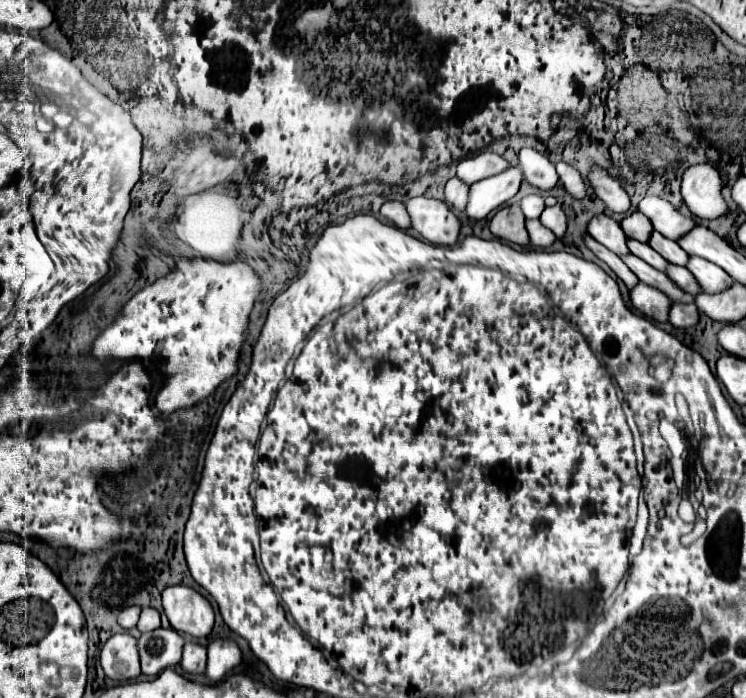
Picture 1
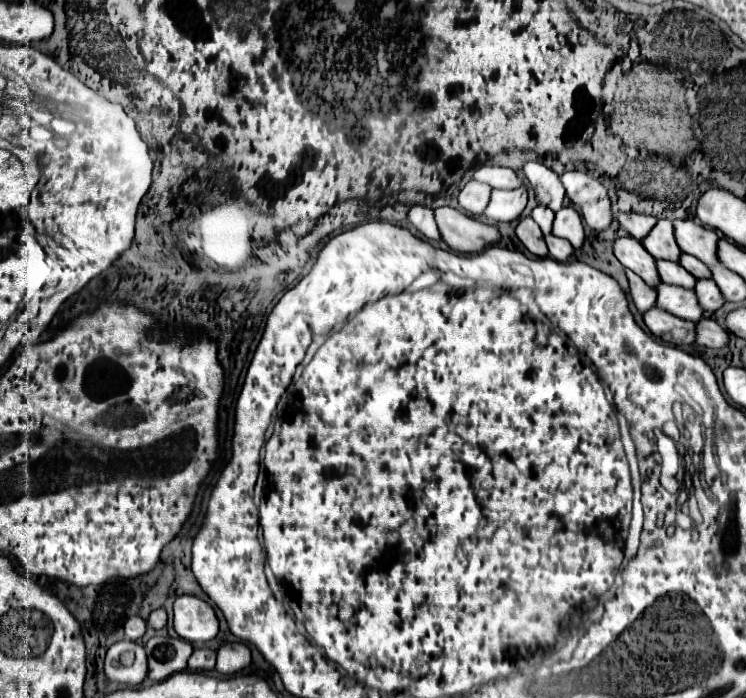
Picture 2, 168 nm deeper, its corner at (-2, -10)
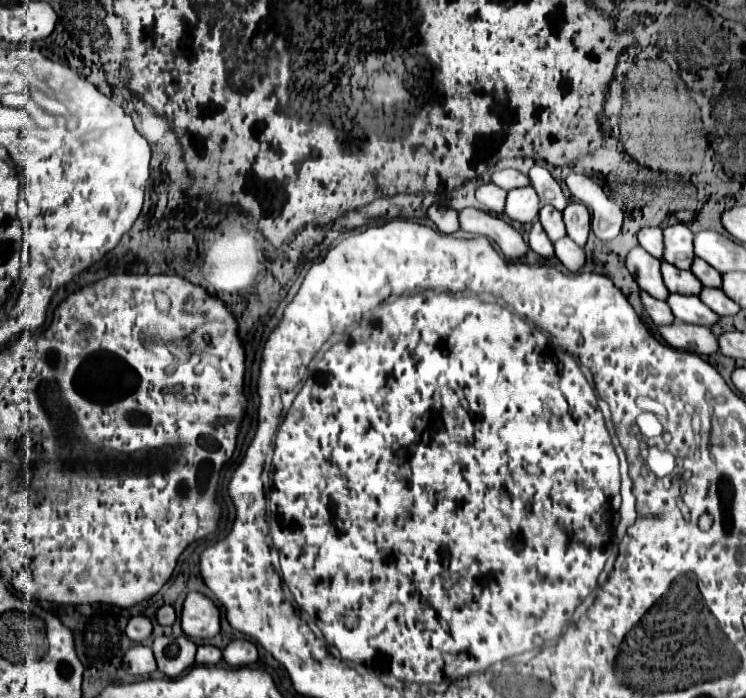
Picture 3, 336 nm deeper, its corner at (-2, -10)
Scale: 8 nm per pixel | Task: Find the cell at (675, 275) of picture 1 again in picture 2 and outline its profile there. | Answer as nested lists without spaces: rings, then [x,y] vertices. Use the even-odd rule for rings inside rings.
[[[702,278],[702,280],[696,280],[696,296],[698,296],[698,302],[702,306],[702,310],[718,310],[722,304],[724,304],[724,298],[718,290],[718,286],[710,280],[710,278]]]

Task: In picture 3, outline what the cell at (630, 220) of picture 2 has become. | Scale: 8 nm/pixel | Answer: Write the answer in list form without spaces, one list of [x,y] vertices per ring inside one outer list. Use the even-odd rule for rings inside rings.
[[[642,228],[638,232],[638,242],[640,246],[650,252],[654,258],[664,262],[664,238],[662,238],[662,228]]]

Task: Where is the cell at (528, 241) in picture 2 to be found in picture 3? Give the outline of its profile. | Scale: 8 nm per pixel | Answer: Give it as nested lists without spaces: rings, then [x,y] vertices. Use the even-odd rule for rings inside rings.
[[[534,222],[532,232],[530,232],[530,248],[538,252],[542,258],[552,258],[554,256],[554,246],[550,246],[550,240],[542,228],[540,222]]]

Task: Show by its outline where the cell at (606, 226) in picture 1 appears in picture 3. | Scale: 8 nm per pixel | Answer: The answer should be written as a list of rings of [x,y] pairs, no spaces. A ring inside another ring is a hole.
[[[634,248],[628,254],[628,270],[634,276],[634,280],[638,282],[638,286],[648,292],[650,296],[658,298],[658,300],[668,300],[670,290],[664,286],[662,282],[662,274],[660,274],[660,262],[656,258],[652,258],[644,248]]]

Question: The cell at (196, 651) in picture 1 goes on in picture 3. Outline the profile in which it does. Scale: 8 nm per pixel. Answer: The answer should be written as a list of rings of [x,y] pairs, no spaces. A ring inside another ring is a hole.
[[[202,644],[198,646],[198,652],[196,652],[196,664],[204,664],[204,666],[214,666],[222,660],[222,652],[216,648],[216,646],[210,646],[210,644]]]

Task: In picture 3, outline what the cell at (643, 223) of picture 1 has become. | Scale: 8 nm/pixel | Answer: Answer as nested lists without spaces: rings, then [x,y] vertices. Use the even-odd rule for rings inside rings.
[[[674,224],[664,230],[664,258],[666,262],[674,264],[680,270],[690,270],[694,262],[694,246],[692,246],[694,234],[684,224]]]

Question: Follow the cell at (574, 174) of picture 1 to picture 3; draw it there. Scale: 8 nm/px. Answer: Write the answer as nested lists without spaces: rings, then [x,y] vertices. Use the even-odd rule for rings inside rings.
[[[570,174],[566,178],[574,200],[582,202],[590,212],[592,232],[600,240],[614,240],[622,228],[620,206],[604,194],[604,190],[584,174]]]

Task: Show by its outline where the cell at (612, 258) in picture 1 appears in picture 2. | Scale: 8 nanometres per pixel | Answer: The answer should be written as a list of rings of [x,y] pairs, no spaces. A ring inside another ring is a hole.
[[[624,270],[624,272],[628,278],[628,284],[630,284],[630,296],[632,296],[638,312],[644,314],[644,310],[648,310],[656,304],[656,292],[640,276],[632,274],[630,270]]]

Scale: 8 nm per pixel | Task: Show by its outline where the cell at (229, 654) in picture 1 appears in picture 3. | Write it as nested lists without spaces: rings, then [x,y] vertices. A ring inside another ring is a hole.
[[[234,640],[222,654],[230,666],[248,666],[258,660],[258,650],[250,640]]]

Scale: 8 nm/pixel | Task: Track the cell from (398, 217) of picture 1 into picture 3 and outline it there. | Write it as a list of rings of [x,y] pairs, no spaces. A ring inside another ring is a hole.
[[[434,204],[430,210],[428,210],[428,218],[436,224],[436,228],[444,234],[452,234],[460,228],[460,222],[458,222],[458,210],[450,208],[450,206],[442,206],[442,204]]]

